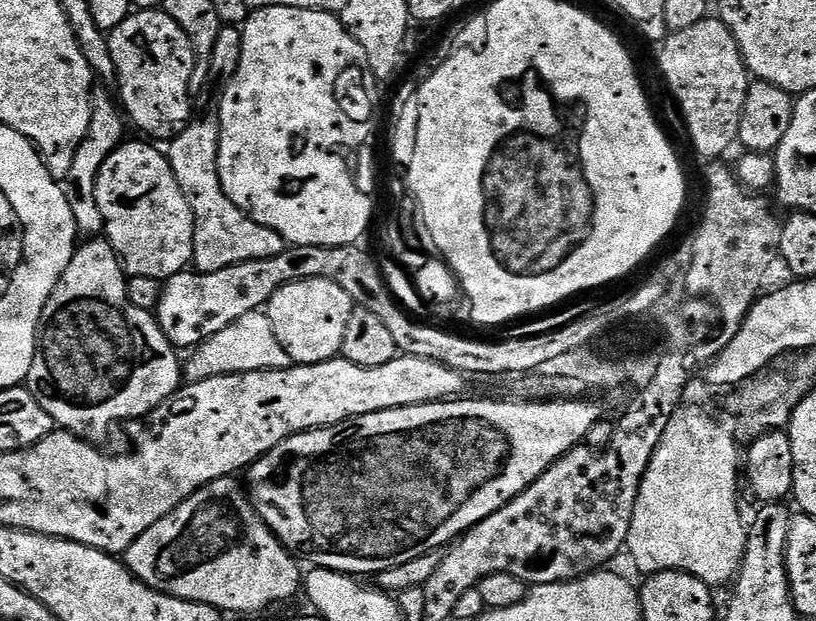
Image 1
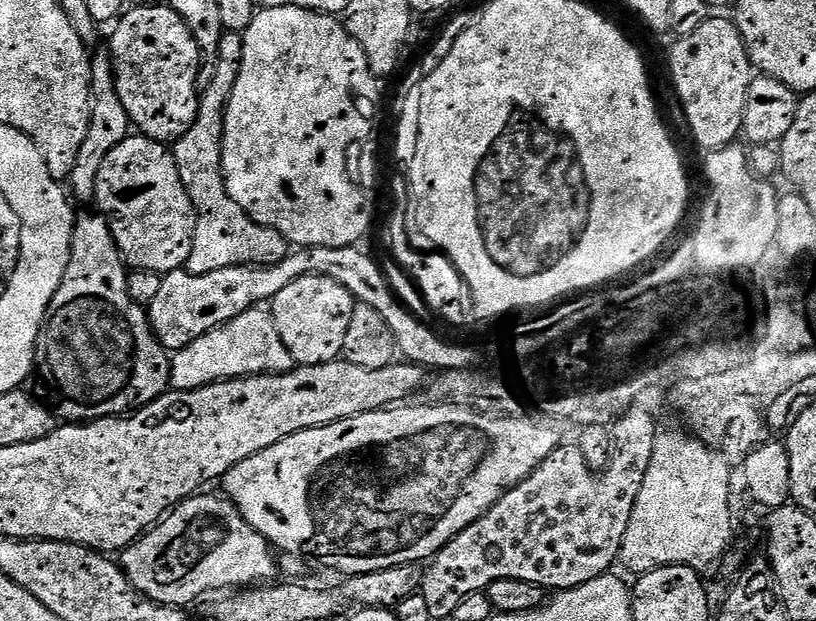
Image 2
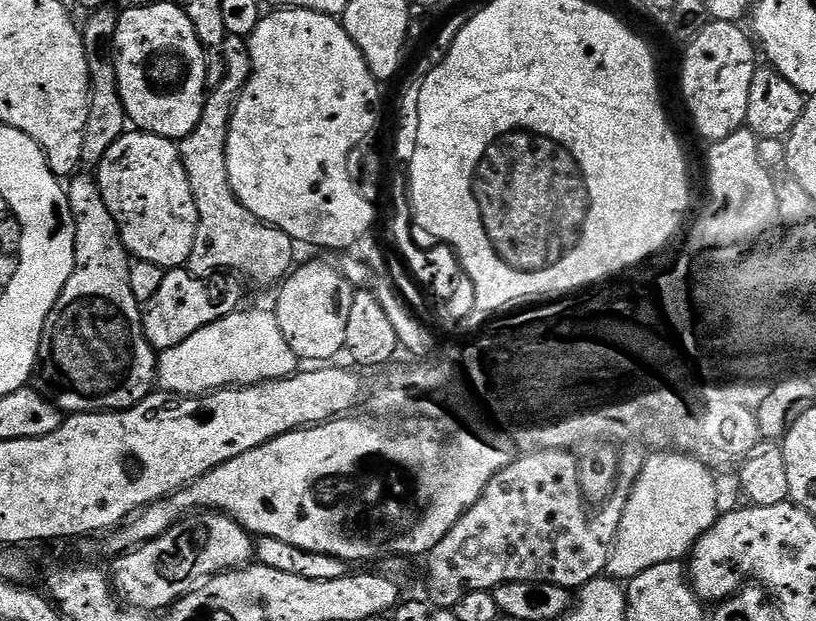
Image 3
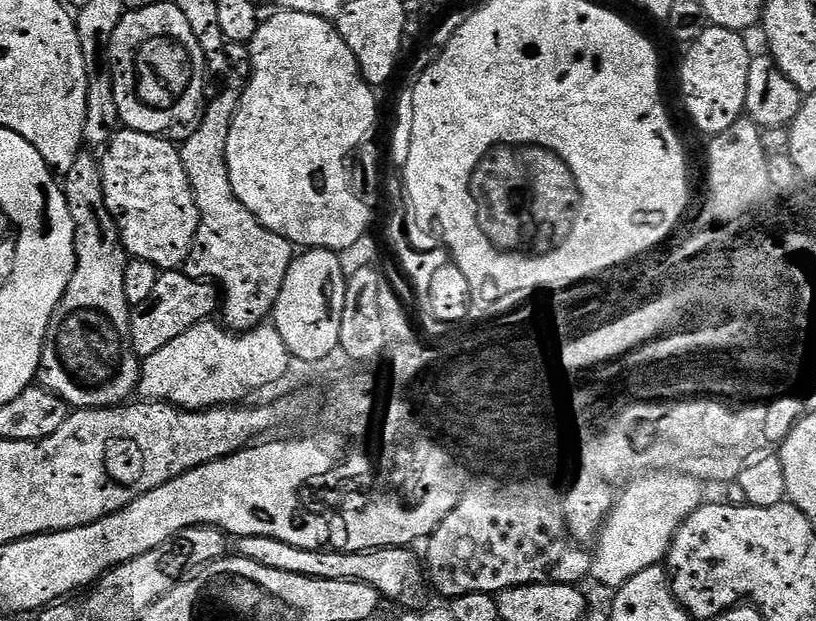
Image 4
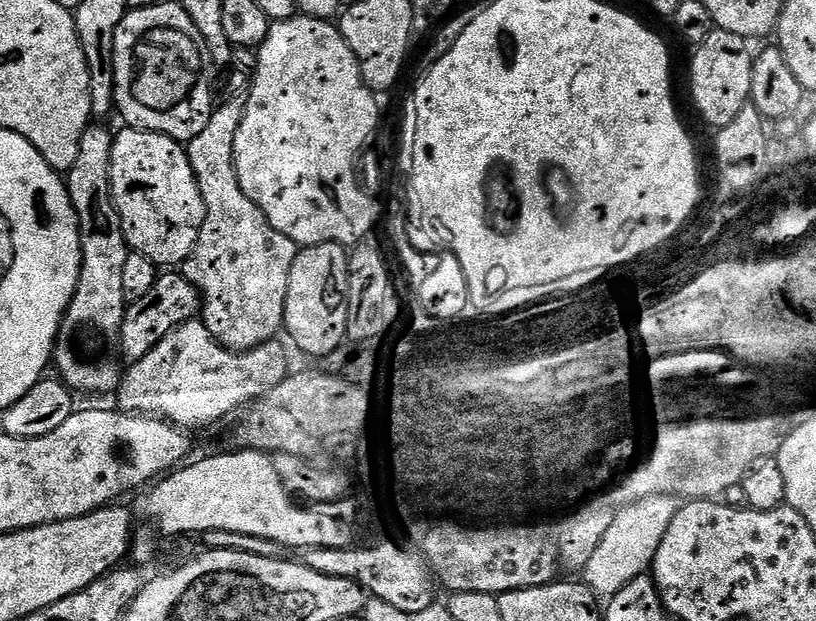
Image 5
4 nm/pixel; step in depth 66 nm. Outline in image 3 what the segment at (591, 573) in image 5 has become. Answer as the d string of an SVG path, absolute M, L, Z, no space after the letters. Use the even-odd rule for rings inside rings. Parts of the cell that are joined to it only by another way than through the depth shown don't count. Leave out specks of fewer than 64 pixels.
M657 451L649 455L644 462L644 469L636 483L631 485L626 510L622 514L622 522L618 526L616 541L608 559L607 575L616 580L627 582L634 579L642 570L650 570L650 566L658 566L671 560L683 561L691 553L692 548L714 526L718 509L716 509L716 480L713 469L696 460L691 454L678 451Z

